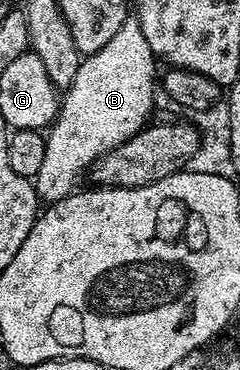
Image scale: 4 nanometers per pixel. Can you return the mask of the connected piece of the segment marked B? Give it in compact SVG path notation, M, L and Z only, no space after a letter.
M134 16L126 17L124 24L120 24L120 32L116 32L116 36L112 36L112 40L108 40L108 44L100 48L100 52L83 57L76 72L76 80L72 80L70 87L61 95L58 117L45 135L44 161L40 172L32 180L34 191L43 203L58 202L75 193L79 185L77 182L84 178L97 158L103 158L105 154L146 129L151 121L150 113L154 110L154 98L150 95L150 62L152 63L152 55L148 40L144 40L144 32L140 32L140 24Z

